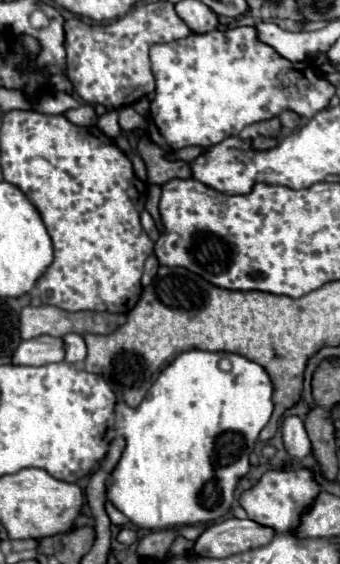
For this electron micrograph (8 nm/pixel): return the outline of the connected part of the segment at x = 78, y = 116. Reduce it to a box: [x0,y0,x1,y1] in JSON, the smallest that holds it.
[64,104,98,126]

